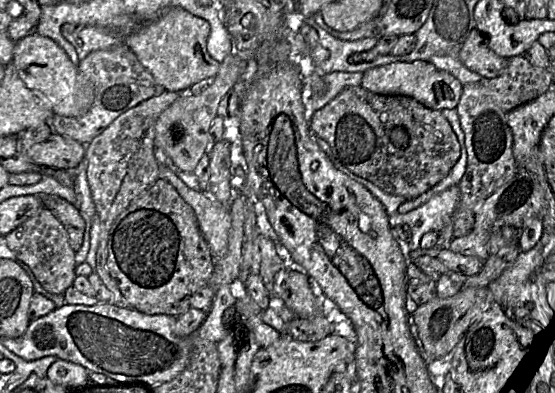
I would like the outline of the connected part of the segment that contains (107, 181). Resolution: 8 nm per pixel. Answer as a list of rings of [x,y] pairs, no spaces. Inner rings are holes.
[[[165,90],[120,114],[85,148],[87,179],[96,214],[102,223],[100,243],[96,252],[95,272],[112,293],[116,304],[125,305],[123,296],[107,267],[108,237],[117,216],[158,178],[158,161],[154,146],[154,126],[159,115],[181,96],[181,92]]]

